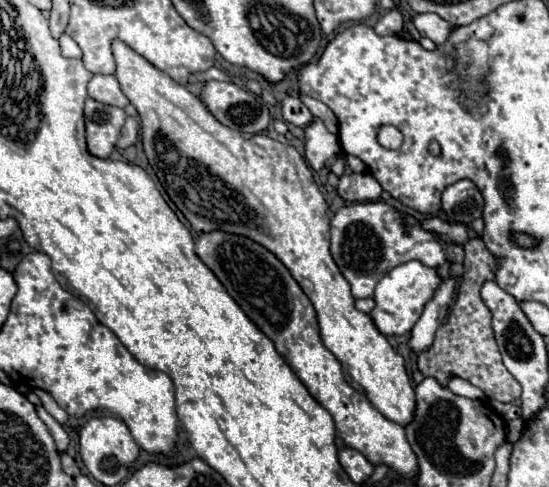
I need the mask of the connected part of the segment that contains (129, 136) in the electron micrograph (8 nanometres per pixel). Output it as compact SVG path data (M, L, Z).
M127 118L125 126L121 130L121 136L117 140L117 148L123 150L123 148L133 146L137 142L137 134L139 134L139 122L135 118Z

